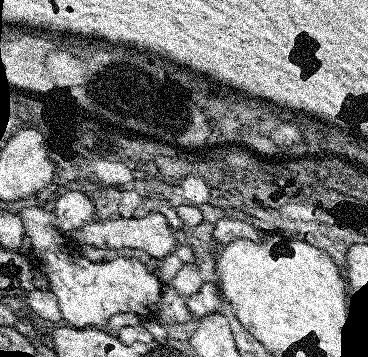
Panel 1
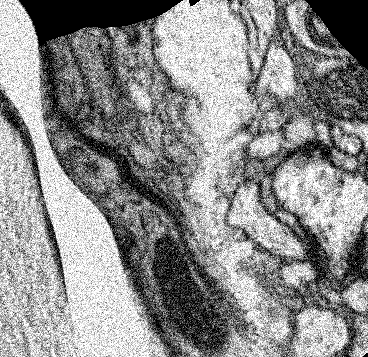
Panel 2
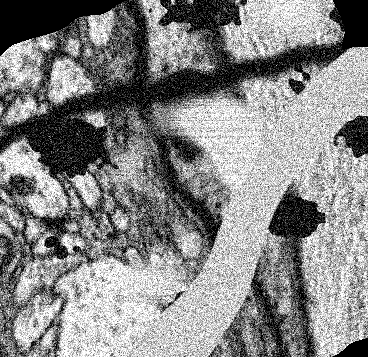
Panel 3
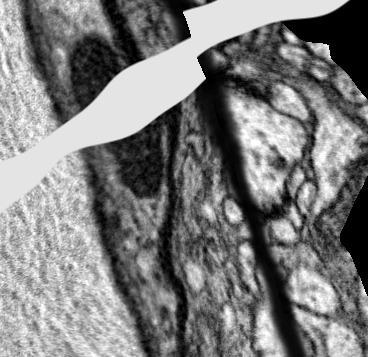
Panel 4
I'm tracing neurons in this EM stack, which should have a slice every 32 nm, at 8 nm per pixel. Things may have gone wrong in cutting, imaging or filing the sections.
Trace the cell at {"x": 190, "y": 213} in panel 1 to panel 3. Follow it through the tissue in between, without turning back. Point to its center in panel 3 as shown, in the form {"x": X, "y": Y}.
{"x": 120, "y": 222}

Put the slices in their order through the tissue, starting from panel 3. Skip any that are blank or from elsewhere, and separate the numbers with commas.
3, 4, 2, 1

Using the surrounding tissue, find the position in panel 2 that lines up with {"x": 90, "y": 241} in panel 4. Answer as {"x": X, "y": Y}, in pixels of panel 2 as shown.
{"x": 53, "y": 275}

